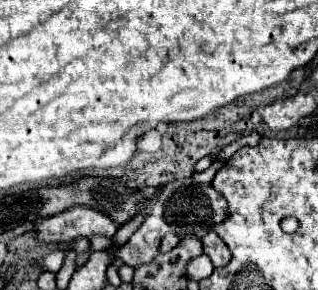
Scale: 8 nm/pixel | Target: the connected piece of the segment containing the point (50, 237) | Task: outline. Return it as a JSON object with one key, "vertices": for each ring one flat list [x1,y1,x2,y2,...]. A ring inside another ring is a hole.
{"vertices":[[75,205,59,215,45,219,45,225,39,225,35,229,41,235,39,239,43,245,53,245,75,237,91,237,95,233,113,237,117,225,111,223,111,219,101,209]]}

